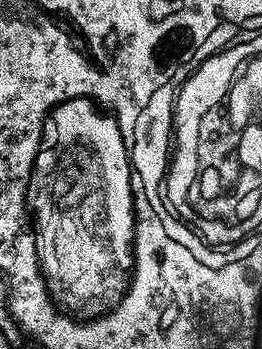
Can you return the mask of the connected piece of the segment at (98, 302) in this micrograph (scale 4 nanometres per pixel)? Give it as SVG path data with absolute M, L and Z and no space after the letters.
M79 98L77 100L66 100L63 104L57 105L52 113L52 124L60 124L62 132L76 134L66 140L55 140L56 146L49 142L43 143L38 150L38 156L34 159L34 173L30 176L30 186L26 189L26 202L29 215L32 217L32 231L35 235L34 241L38 247L38 263L46 277L46 288L57 293L62 303L69 304L69 309L78 318L97 318L107 315L126 296L126 290L132 279L134 266L134 193L132 191L132 160L126 157L128 145L122 138L122 134L110 134L110 130L118 129L112 126L108 130L90 130L94 124L110 124L114 121L113 115L107 114L95 101Z

